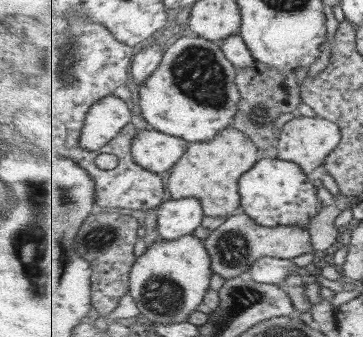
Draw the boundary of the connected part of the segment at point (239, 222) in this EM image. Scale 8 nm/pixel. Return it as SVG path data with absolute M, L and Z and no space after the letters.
M245 212L228 217L207 237L205 244L212 258L214 273L223 276L226 280L246 275L246 268L253 266L253 262L265 256L292 259L307 252L314 252L311 234L307 230L297 226L277 226L277 228L263 226Z

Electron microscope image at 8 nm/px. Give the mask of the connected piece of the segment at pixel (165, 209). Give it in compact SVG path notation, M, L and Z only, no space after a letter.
M168 198L158 207L157 230L164 240L177 240L199 228L203 215L199 198Z

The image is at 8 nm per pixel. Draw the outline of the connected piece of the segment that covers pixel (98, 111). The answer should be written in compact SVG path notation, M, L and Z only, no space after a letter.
M114 95L102 98L87 113L86 123L82 130L81 146L89 151L97 151L113 140L121 130L131 122L135 111L127 102Z

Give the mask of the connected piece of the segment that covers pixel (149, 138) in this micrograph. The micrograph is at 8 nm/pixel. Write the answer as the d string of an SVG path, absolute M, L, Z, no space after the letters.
M150 128L136 134L132 142L134 162L157 174L170 172L181 160L190 142Z

